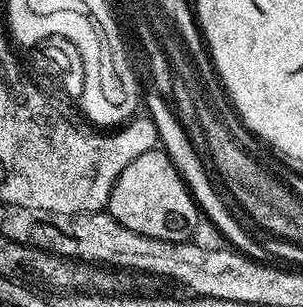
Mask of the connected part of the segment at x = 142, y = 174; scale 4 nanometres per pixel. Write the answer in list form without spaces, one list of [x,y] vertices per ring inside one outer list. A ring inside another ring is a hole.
[[[160,147],[145,151],[139,159],[131,159],[131,163],[123,167],[123,175],[119,175],[109,196],[107,212],[123,223],[123,227],[139,231],[139,235],[151,235],[151,239],[168,241],[190,240],[199,222],[197,202],[185,186],[175,163]]]

